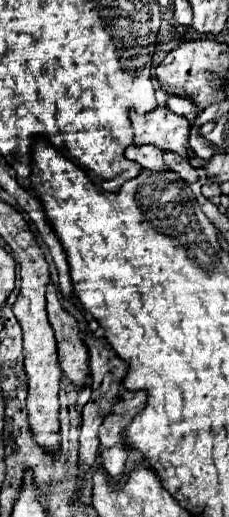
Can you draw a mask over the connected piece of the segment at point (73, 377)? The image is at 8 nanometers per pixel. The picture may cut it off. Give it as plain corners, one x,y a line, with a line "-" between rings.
51,282
47,286
47,314
49,314
49,324
55,332
63,374
75,386
85,386
89,376
89,366
87,366
89,352
83,340
79,338
77,320
61,306
57,288

